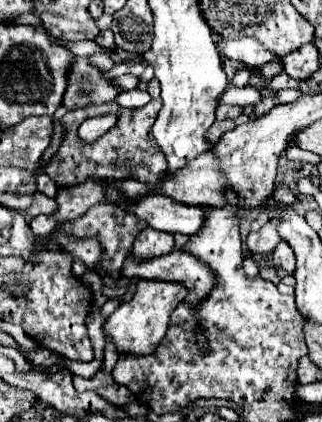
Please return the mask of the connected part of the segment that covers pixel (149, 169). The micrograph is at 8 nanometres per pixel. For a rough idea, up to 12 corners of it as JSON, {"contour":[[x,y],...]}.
{"contour":[[161,101],[119,109],[83,143],[79,125],[105,105],[69,111],[43,167],[59,187],[135,179],[161,187],[167,161],[151,127]]}

